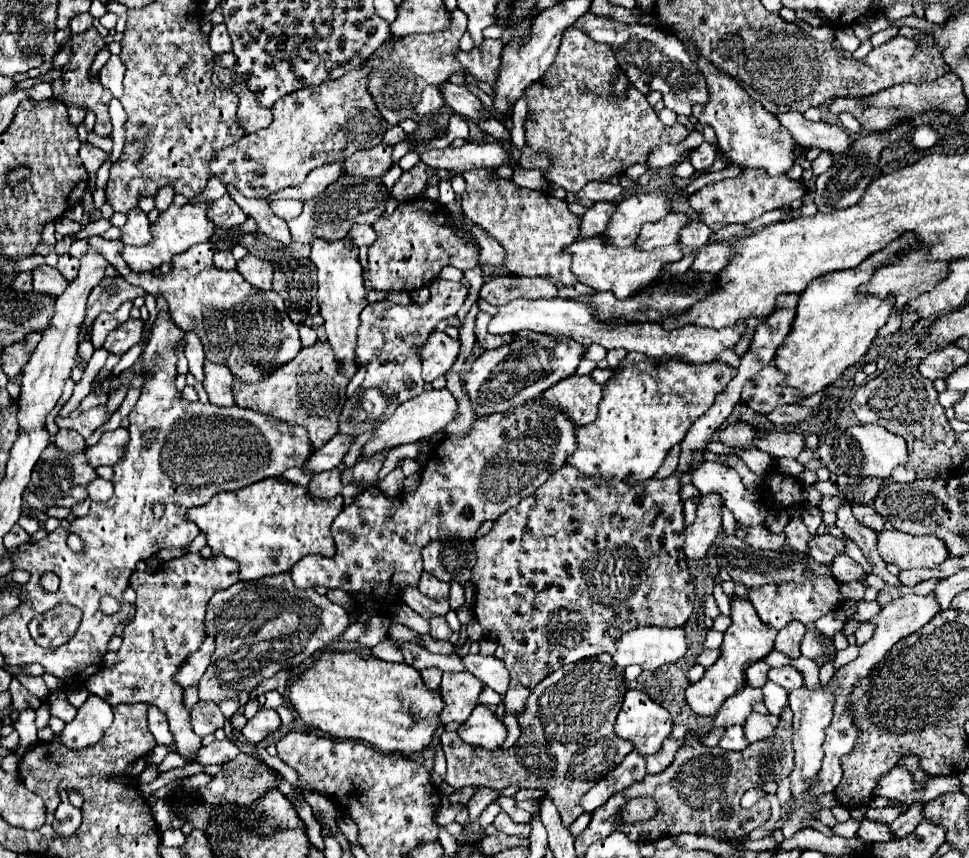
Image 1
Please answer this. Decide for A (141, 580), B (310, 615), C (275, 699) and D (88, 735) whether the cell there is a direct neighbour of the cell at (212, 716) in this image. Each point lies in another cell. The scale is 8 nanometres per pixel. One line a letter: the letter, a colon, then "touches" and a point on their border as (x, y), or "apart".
A: touches (192, 727)
B: touches (209, 701)
C: apart
D: apart

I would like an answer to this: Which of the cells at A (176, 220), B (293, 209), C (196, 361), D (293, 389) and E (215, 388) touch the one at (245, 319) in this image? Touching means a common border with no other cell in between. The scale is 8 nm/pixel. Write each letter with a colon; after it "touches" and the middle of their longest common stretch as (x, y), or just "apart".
A: touches (129, 267)
B: apart
C: touches (199, 339)
D: touches (278, 365)
E: touches (223, 365)

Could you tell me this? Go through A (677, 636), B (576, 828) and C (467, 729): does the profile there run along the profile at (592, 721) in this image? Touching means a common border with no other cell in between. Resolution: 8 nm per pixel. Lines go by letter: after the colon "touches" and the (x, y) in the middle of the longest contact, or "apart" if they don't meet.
A: touches (615, 662)
B: touches (576, 819)
C: touches (475, 746)

